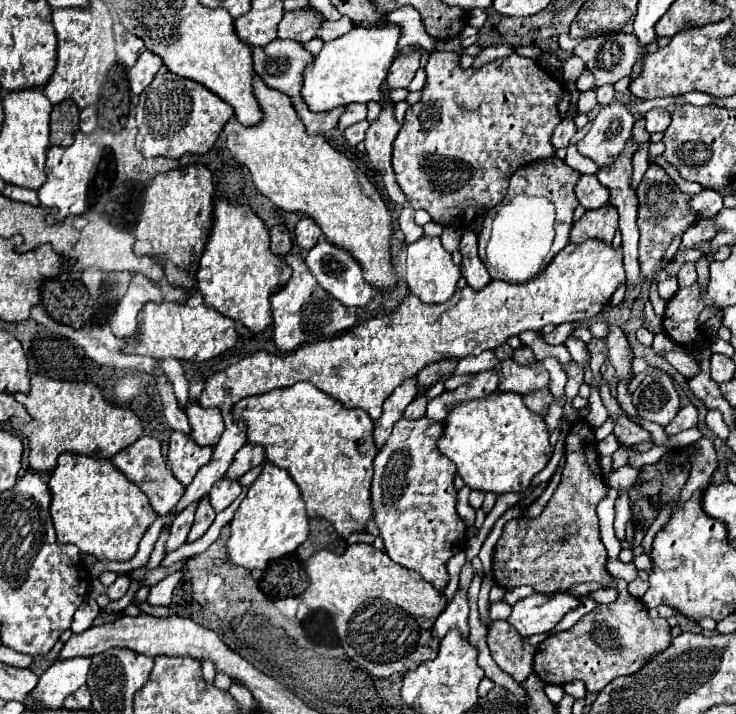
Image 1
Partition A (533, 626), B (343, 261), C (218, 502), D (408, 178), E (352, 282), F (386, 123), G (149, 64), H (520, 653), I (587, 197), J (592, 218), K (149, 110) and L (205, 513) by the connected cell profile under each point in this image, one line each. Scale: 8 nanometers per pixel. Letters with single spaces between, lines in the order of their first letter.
A
B E
C
D
F
G
H
I
J
K
L

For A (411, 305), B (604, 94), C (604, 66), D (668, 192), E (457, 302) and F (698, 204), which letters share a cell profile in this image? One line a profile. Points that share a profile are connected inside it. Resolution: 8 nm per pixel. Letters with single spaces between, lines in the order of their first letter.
A E
B
C
D
F

